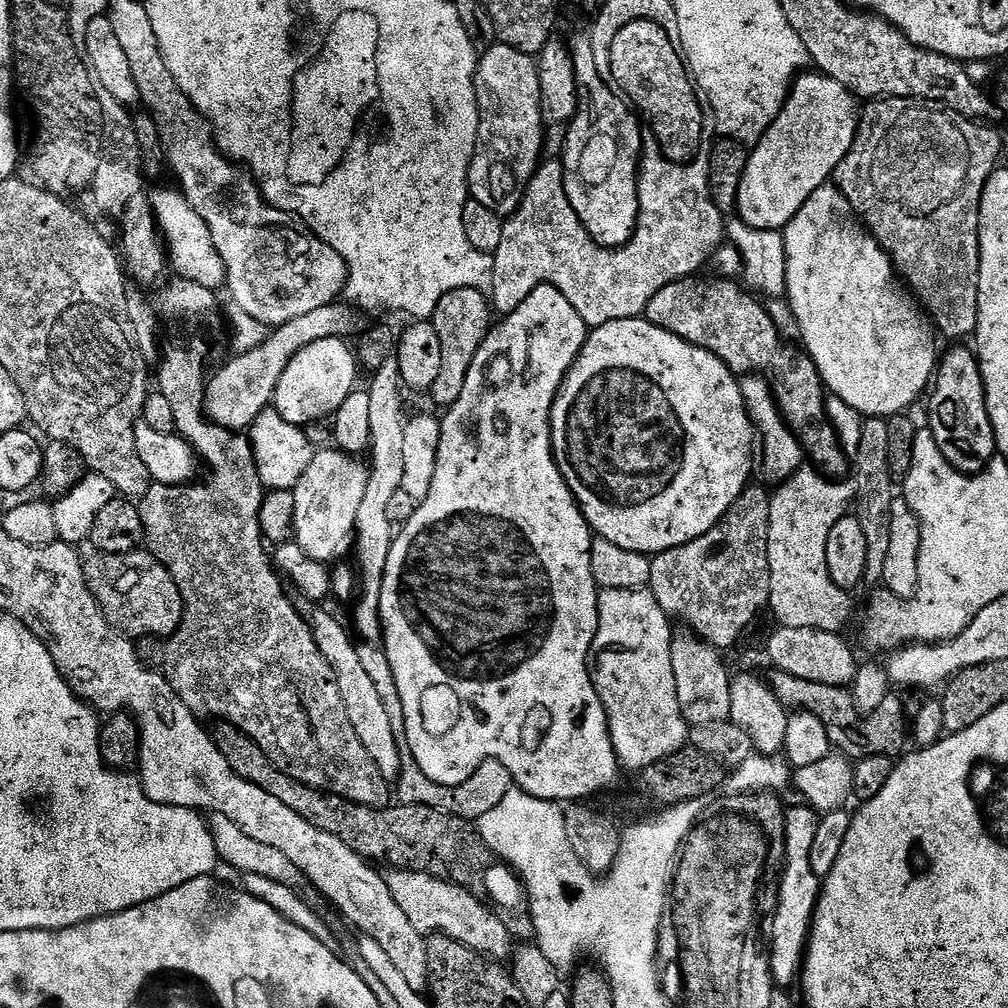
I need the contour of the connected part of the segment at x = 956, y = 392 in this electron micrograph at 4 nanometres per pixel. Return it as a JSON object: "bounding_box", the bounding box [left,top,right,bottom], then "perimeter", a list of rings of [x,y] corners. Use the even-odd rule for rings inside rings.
{"bounding_box":[927,346,997,476],"perimeter":[[[952,346],[948,357],[939,361],[934,373],[934,391],[931,393],[932,401],[928,404],[927,427],[934,442],[938,442],[942,454],[958,471],[965,472],[967,476],[977,476],[997,455],[996,435],[986,410],[980,361],[971,347],[960,347],[964,346]]]}

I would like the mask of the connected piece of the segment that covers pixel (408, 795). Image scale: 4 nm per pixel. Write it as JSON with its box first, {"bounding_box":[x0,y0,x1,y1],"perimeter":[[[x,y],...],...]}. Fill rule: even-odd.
{"bounding_box":[394,760,513,822],"perimeter":[[[497,760],[482,762],[482,766],[478,766],[478,770],[474,770],[474,774],[470,774],[470,778],[466,778],[466,782],[458,786],[442,786],[430,782],[430,778],[422,774],[417,764],[404,762],[400,765],[400,774],[394,784],[394,792],[399,803],[439,808],[441,812],[461,816],[469,822],[478,822],[482,814],[490,814],[490,810],[494,810],[494,806],[498,806],[498,802],[502,802],[502,798],[506,798],[506,794],[513,791],[513,788],[510,770],[506,770],[506,766],[502,766],[502,762]]]}

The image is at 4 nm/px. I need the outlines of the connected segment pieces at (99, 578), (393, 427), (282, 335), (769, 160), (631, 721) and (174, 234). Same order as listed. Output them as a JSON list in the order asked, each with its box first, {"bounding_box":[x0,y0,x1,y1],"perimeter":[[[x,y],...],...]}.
[{"bounding_box":[84,550,184,637],"perimeter":[[[147,550],[110,554],[96,552],[84,560],[84,577],[104,617],[117,632],[129,637],[173,636],[184,617],[182,594],[174,578]]]},{"bounding_box":[352,358,406,642],"perimeter":[[[395,358],[388,360],[377,372],[371,373],[372,385],[367,385],[370,396],[370,471],[366,494],[362,497],[362,506],[358,506],[358,518],[354,533],[356,544],[355,571],[358,573],[358,595],[355,597],[356,609],[352,620],[356,623],[355,635],[364,642],[376,642],[381,639],[380,595],[382,582],[386,574],[386,562],[394,539],[394,525],[386,518],[386,506],[394,492],[402,489],[402,434],[406,415],[404,416],[404,396],[398,362]]]},{"bounding_box":[204,302,357,433],"perimeter":[[[348,302],[318,306],[318,310],[310,310],[310,314],[302,318],[294,318],[273,327],[268,340],[262,342],[257,349],[233,355],[233,360],[226,361],[213,376],[211,373],[207,381],[204,411],[207,412],[209,420],[218,426],[229,428],[232,432],[243,433],[251,429],[252,423],[273,403],[282,370],[290,366],[290,358],[294,358],[298,350],[310,346],[310,342],[318,342],[322,338],[351,337],[357,331],[355,310],[357,311]]]},{"bounding_box":[736,70,858,230],"perimeter":[[[808,70],[797,76],[784,109],[778,114],[778,118],[774,118],[764,137],[749,151],[748,165],[736,203],[736,212],[744,219],[741,221],[747,227],[758,230],[783,230],[792,221],[794,214],[802,210],[806,198],[810,198],[814,190],[829,183],[842,158],[846,158],[850,146],[855,142],[857,127],[858,100],[850,90],[846,90],[846,86],[842,86],[842,82],[836,82],[819,70]]]},{"bounding_box":[590,588,690,769],"perimeter":[[[606,588],[600,592],[598,630],[592,643],[590,667],[598,698],[608,715],[608,732],[612,735],[616,757],[624,766],[636,764],[637,769],[648,768],[667,756],[674,756],[685,747],[689,735],[690,728],[678,706],[678,694],[674,686],[673,637],[664,636],[664,623],[664,611],[662,606],[658,606],[651,590]]]},{"bounding_box":[152,192,225,290],"perimeter":[[[152,192],[152,213],[156,215],[156,222],[160,229],[160,235],[166,245],[166,256],[170,261],[177,277],[190,282],[198,282],[198,286],[206,286],[213,290],[225,287],[224,264],[220,255],[216,253],[214,238],[210,238],[210,230],[204,222],[198,218],[198,214],[185,201],[183,195],[163,196],[160,192]]]}]

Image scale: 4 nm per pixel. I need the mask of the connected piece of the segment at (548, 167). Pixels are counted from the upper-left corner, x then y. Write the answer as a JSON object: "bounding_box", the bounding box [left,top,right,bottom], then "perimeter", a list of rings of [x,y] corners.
{"bounding_box":[491,147,726,329],"perimeter":[[[649,147],[640,161],[636,185],[640,213],[630,242],[620,248],[602,248],[592,242],[566,198],[561,161],[545,159],[524,189],[520,207],[504,220],[502,242],[498,242],[498,250],[492,256],[491,307],[500,314],[513,312],[527,298],[530,286],[549,284],[566,294],[566,302],[570,302],[589,329],[593,329],[606,322],[643,317],[648,311],[650,298],[654,298],[658,290],[679,280],[695,277],[699,273],[696,271],[715,257],[726,240],[725,213],[720,212],[710,198],[707,159],[697,158],[688,164],[672,164],[659,148]]]}

